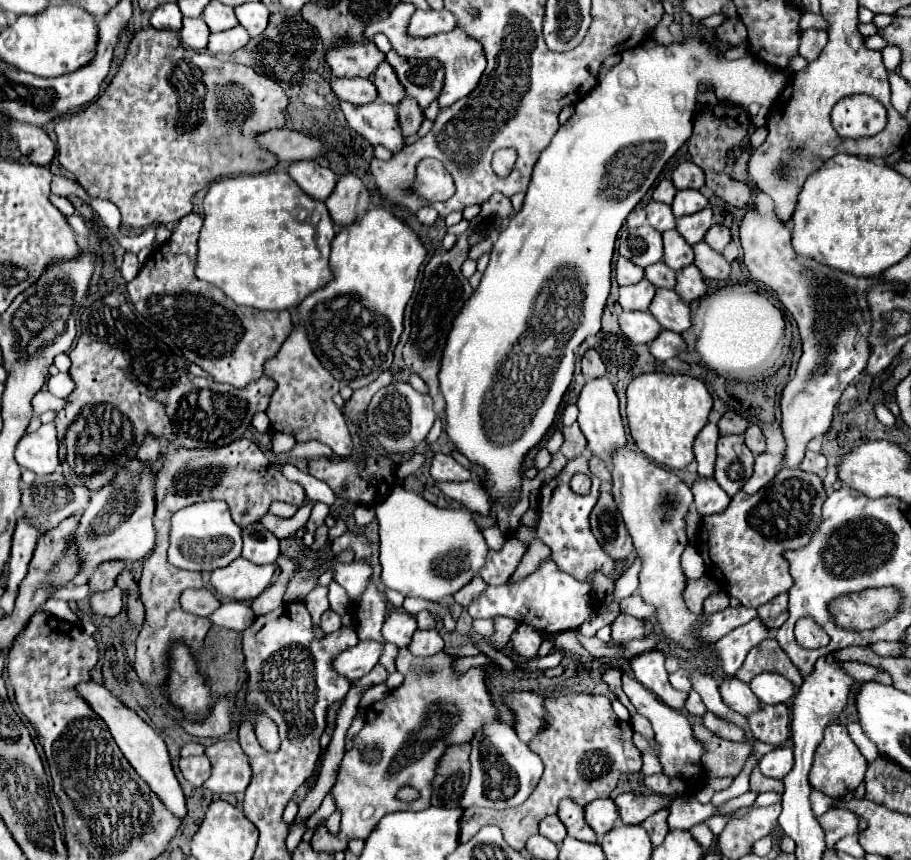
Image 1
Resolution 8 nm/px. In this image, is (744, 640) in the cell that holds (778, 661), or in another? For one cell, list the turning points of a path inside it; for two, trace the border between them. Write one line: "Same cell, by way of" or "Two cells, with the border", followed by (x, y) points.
Two cells, with the border (735, 677), (741, 671), (747, 655), (754, 646), (760, 645), (760, 642), (767, 641), (767, 639), (775, 639)

